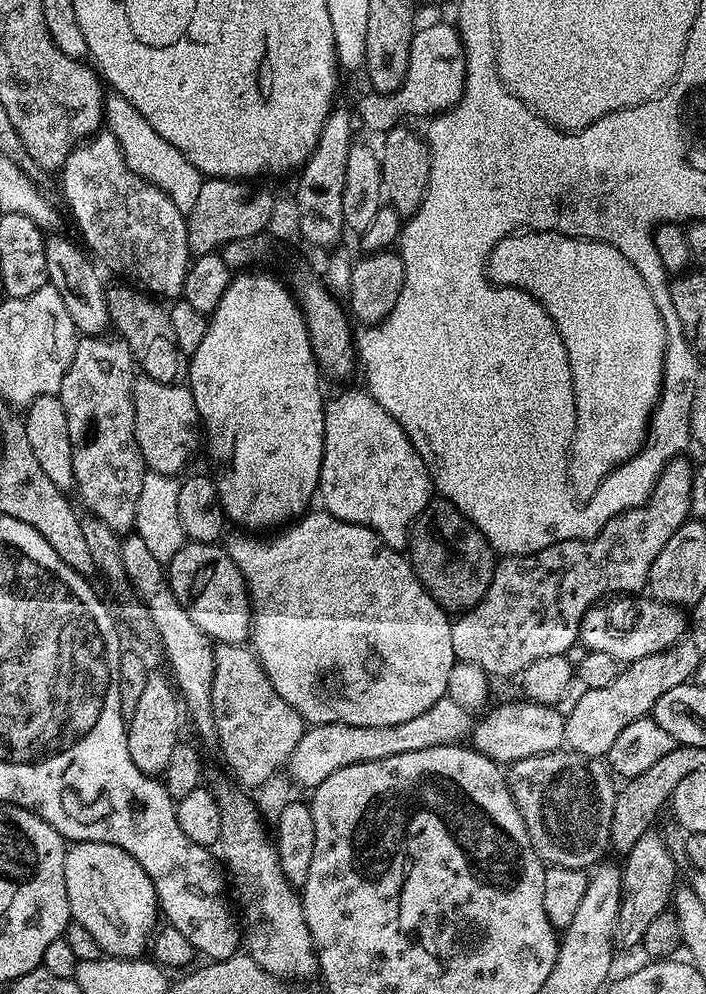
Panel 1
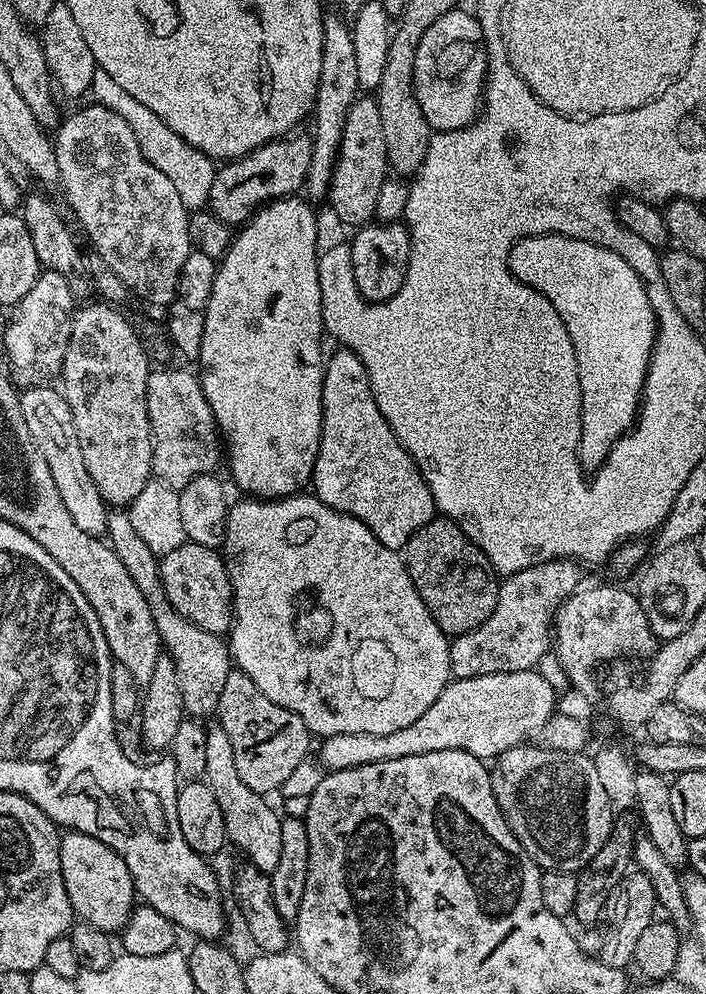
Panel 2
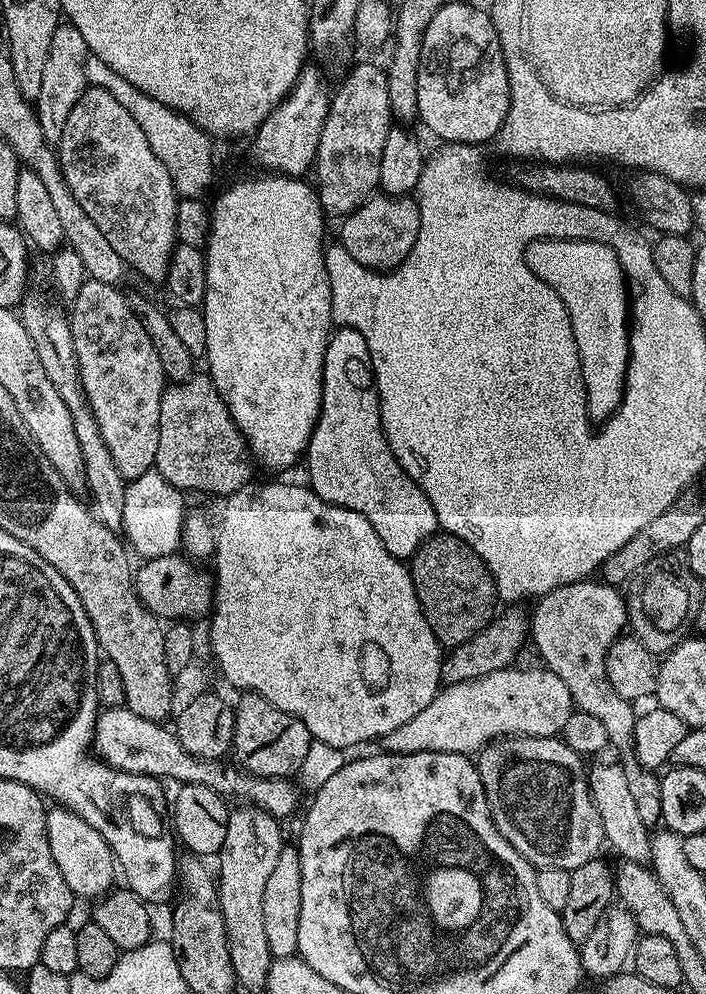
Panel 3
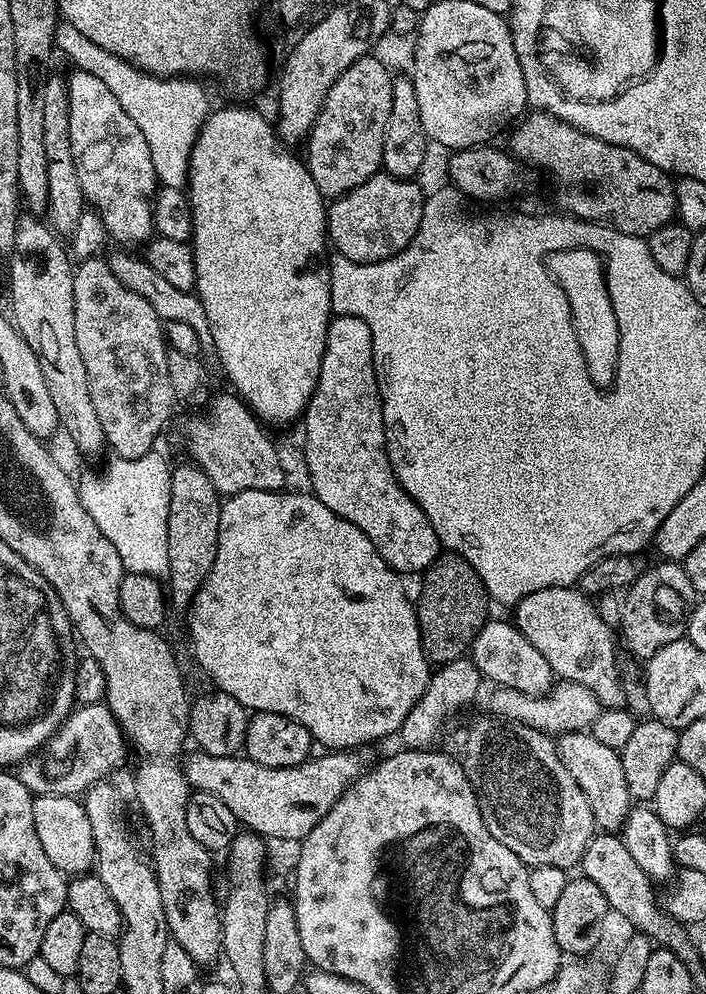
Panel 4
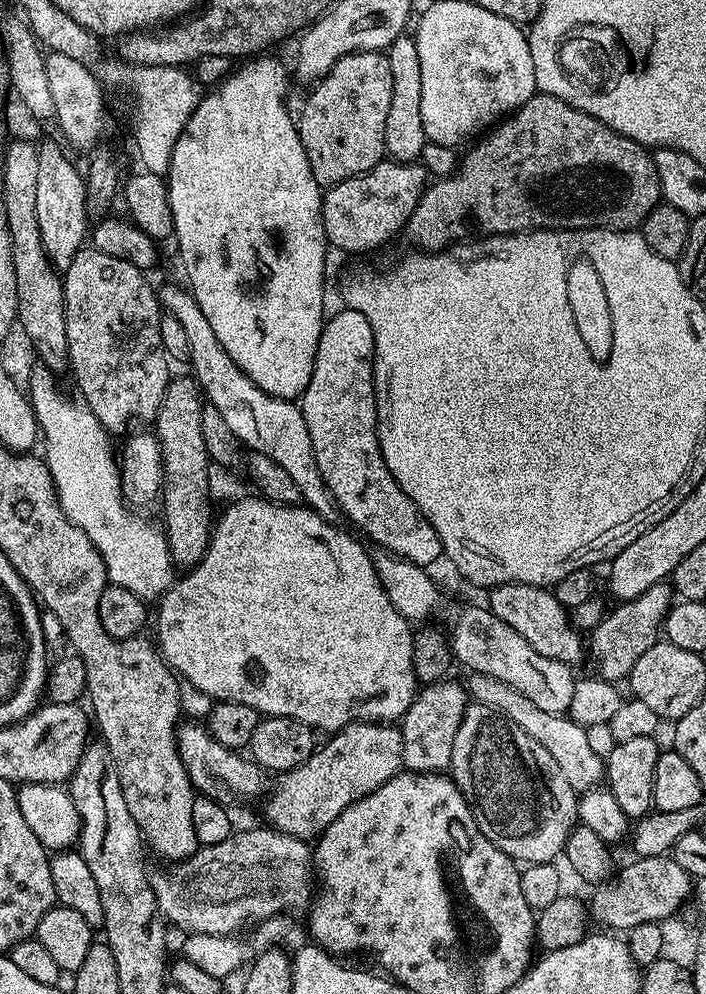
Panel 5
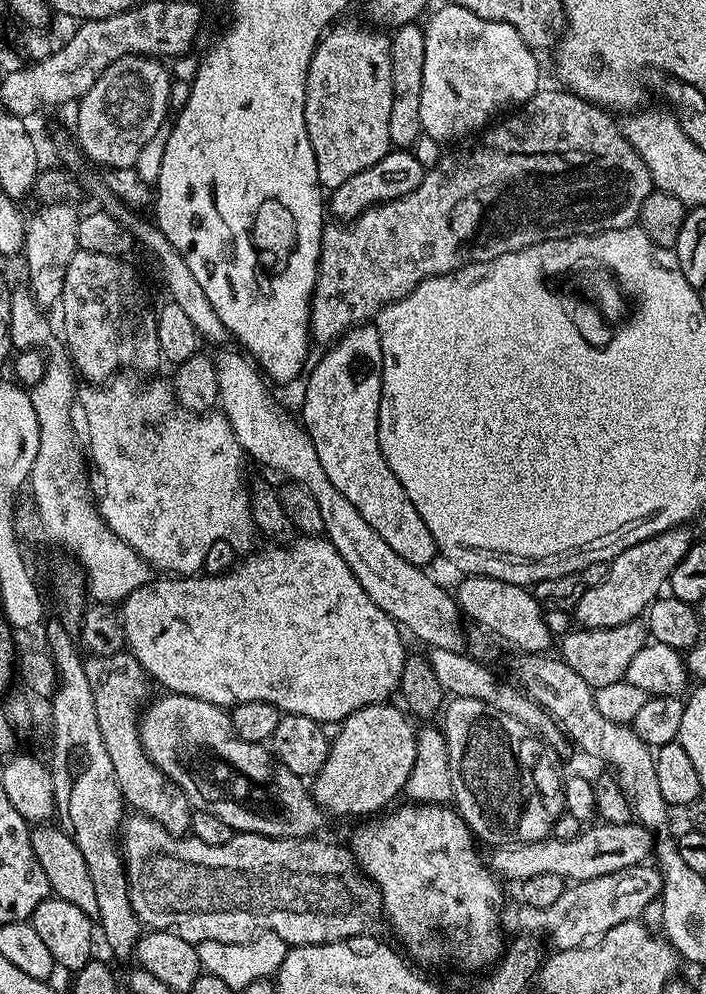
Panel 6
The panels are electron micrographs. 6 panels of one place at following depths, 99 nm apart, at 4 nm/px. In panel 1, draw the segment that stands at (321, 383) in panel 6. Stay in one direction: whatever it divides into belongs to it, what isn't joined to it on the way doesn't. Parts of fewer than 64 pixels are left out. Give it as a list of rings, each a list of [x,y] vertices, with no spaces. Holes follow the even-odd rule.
[[[363,387],[348,388],[345,392],[340,392],[337,396],[329,395],[324,406],[324,453],[322,454],[322,466],[320,467],[320,486],[318,489],[319,499],[324,499],[322,504],[323,511],[329,516],[345,520],[351,524],[361,524],[371,530],[377,532],[386,544],[397,550],[407,549],[408,538],[412,534],[412,523],[418,518],[418,514],[422,514],[422,510],[427,506],[428,501],[433,499],[434,485],[432,477],[428,474],[428,466],[418,454],[418,450],[414,450],[414,446],[410,442],[410,438],[402,430],[402,426],[398,422],[394,422],[394,418],[390,413],[380,405],[368,391]]]

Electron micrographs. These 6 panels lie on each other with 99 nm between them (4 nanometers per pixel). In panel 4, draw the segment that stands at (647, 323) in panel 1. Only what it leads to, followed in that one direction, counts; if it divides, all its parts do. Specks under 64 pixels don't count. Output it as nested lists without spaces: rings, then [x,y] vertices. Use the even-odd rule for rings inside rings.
[[[575,248],[552,251],[546,263],[548,273],[556,279],[558,286],[562,286],[566,302],[570,302],[574,330],[578,334],[578,346],[582,346],[586,370],[590,370],[590,378],[597,388],[607,389],[616,380],[622,324],[616,321],[616,308],[612,305],[614,296],[608,291],[604,277],[604,261],[599,254],[588,248]]]

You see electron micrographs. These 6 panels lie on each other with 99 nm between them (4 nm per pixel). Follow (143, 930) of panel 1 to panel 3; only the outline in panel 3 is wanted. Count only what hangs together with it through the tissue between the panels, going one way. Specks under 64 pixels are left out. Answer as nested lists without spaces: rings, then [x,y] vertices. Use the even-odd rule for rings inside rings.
[[[52,806],[47,809],[44,825],[46,838],[50,842],[50,854],[54,854],[54,862],[58,862],[58,870],[62,870],[62,878],[66,878],[66,886],[70,886],[73,897],[99,898],[113,891],[116,876],[118,880],[116,857],[112,855],[106,838],[102,838],[90,822],[82,822],[82,818],[78,818],[78,814],[69,808]]]

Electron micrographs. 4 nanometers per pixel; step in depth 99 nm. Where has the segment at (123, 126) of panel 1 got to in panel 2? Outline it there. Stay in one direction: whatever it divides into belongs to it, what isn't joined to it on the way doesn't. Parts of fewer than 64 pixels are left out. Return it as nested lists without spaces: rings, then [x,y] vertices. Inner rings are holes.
[[[98,70],[92,75],[90,95],[97,105],[121,116],[122,121],[126,122],[133,132],[135,151],[144,157],[146,163],[170,178],[186,209],[200,210],[205,207],[217,170],[217,165],[208,156],[190,146],[181,136],[174,134],[152,110],[142,106],[142,102],[137,102],[126,90],[122,90],[122,86],[118,86],[118,82],[110,78],[110,74]]]

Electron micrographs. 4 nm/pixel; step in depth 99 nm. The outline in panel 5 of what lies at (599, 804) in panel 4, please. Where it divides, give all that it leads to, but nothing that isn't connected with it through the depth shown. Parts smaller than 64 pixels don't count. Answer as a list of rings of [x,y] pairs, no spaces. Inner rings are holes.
[[[469,673],[466,679],[466,690],[469,697],[475,702],[485,704],[495,711],[503,713],[508,720],[521,726],[530,737],[536,742],[540,742],[550,756],[554,758],[558,768],[566,777],[566,782],[570,783],[572,789],[577,792],[587,791],[589,788],[599,785],[604,778],[604,760],[603,757],[594,750],[589,731],[581,724],[573,722],[572,718],[563,713],[554,713],[539,709],[530,698],[523,697],[496,678],[490,678],[488,675]]]

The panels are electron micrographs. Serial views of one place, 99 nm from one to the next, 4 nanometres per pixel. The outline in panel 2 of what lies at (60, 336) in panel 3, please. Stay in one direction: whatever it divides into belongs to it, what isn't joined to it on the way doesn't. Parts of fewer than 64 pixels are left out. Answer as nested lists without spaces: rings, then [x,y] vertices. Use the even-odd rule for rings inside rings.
[[[120,510],[109,511],[106,540],[114,554],[118,554],[118,562],[126,566],[126,574],[130,574],[134,586],[138,586],[142,598],[146,598],[146,606],[150,606],[150,614],[156,623],[161,645],[166,649],[167,655],[174,658],[174,670],[178,670],[178,690],[182,690],[185,713],[192,718],[213,715],[222,698],[222,686],[232,668],[230,649],[225,637],[202,630],[174,610],[160,581],[160,560],[154,550],[146,546],[145,540],[138,535],[138,530],[134,530],[131,515]]]

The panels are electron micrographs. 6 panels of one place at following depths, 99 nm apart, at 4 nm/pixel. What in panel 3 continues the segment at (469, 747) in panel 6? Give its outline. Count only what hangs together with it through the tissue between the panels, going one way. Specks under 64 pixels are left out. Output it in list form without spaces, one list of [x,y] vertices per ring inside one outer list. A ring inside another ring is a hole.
[[[502,736],[499,740],[493,740],[485,748],[480,749],[474,763],[478,774],[482,778],[482,786],[484,787],[486,802],[488,803],[494,826],[502,834],[502,838],[506,838],[506,842],[510,842],[510,846],[514,846],[514,850],[518,850],[518,854],[522,854],[522,858],[529,860],[536,868],[558,866],[562,870],[572,873],[578,866],[589,864],[591,860],[597,859],[601,855],[600,847],[604,848],[606,841],[602,818],[598,814],[598,806],[595,805],[591,790],[588,788],[586,764],[580,753],[573,750],[565,740],[555,736]]]

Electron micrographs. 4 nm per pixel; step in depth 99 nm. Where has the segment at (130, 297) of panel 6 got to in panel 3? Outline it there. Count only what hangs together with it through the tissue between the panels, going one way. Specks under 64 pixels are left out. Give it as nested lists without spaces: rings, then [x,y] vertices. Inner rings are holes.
[[[85,279],[84,285],[78,290],[75,300],[70,304],[70,323],[72,326],[72,337],[74,338],[74,354],[78,360],[78,370],[80,371],[80,381],[82,390],[88,399],[90,410],[94,414],[94,422],[98,422],[98,431],[102,434],[102,442],[106,442],[106,450],[110,450],[110,458],[114,458],[114,466],[120,471],[120,475],[125,481],[137,480],[142,474],[153,471],[156,455],[158,454],[158,430],[160,429],[160,406],[162,404],[162,394],[166,387],[166,377],[161,362],[158,360],[158,353],[154,350],[150,337],[143,329],[142,322],[136,317],[134,310],[128,305],[128,297],[121,289],[114,284]]]

